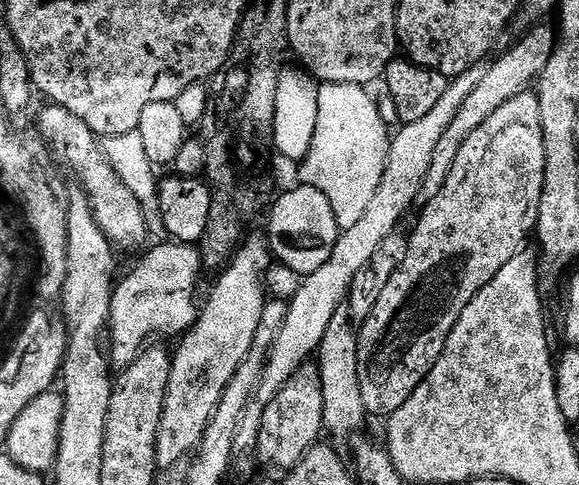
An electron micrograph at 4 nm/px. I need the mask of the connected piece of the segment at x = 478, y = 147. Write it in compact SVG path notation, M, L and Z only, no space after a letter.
M529 89L518 93L518 97L510 97L510 101L506 101L506 105L501 105L495 113L490 113L490 118L487 121L482 121L482 125L478 125L478 129L474 129L474 133L470 133L470 137L466 137L466 145L462 145L462 149L458 149L458 157L454 157L454 165L450 169L450 177L446 177L446 185L442 185L438 197L427 200L426 206L428 208L421 213L416 228L408 235L406 261L402 261L402 265L398 265L398 273L394 273L394 277L390 277L390 281L386 284L382 297L378 297L378 305L374 305L370 317L366 317L366 321L359 324L358 377L362 385L362 401L366 405L369 416L387 417L393 415L395 411L402 409L402 405L406 405L406 401L410 401L414 389L418 389L418 385L422 385L422 381L428 376L430 369L434 369L434 365L446 345L446 337L450 337L454 325L458 325L458 317L462 317L462 309L466 309L466 305L470 305L470 301L474 301L476 294L496 276L498 269L502 269L502 265L507 265L515 255L525 250L527 243L524 242L528 238L530 240L533 238L538 221L538 205L542 205L542 177L546 177L546 145L542 141L542 105L538 103L535 90Z

